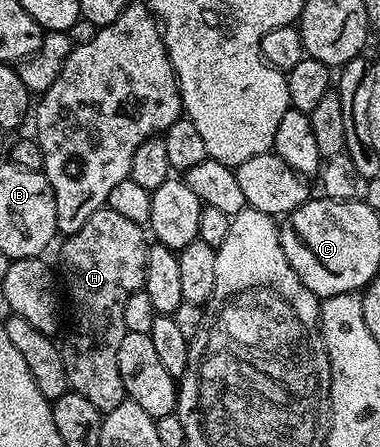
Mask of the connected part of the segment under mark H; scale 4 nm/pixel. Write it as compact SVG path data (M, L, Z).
M102 207L87 219L87 223L83 223L83 227L79 227L79 231L64 238L65 246L61 249L61 269L65 272L63 289L64 292L65 289L69 292L69 305L73 308L73 326L70 327L65 342L62 340L59 345L63 367L67 371L70 390L83 395L87 403L95 403L95 407L103 415L127 400L117 356L119 343L123 343L123 335L126 332L123 323L123 303L127 303L129 296L138 292L145 283L145 233L146 230L142 226L131 223L131 219L119 215L119 211Z

